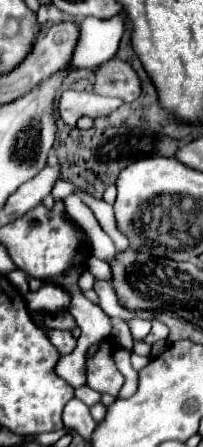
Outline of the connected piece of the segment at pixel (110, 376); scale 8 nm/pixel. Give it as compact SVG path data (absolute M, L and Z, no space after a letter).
M107 337L99 341L99 349L91 357L87 357L87 387L117 397L123 385L123 375L117 371L113 363L115 349L117 349L115 339Z

